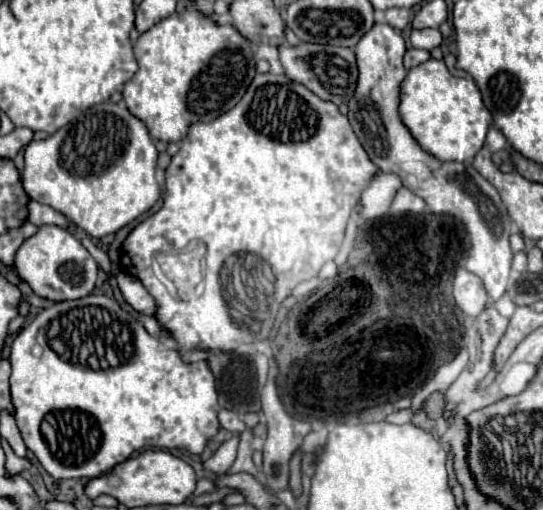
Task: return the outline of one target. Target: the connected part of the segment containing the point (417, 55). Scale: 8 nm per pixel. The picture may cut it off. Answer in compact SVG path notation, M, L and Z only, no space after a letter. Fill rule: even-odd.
M416 48L408 50L406 56L404 56L406 70L408 70L408 68L414 68L414 66L418 66L418 64L422 64L422 62L426 62L428 58L430 58L430 52L428 52L428 50L416 50Z

